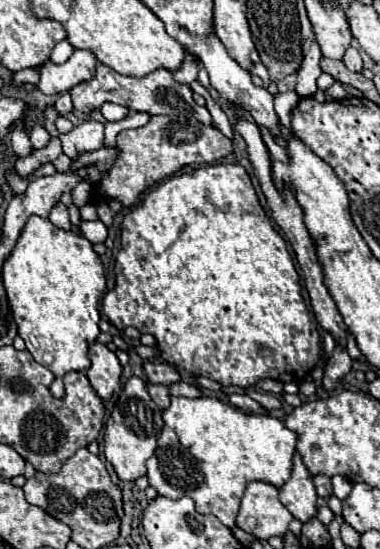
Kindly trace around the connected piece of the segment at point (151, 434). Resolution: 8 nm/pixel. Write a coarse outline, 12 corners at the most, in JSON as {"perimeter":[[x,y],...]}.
{"perimeter":[[132,376],[106,420],[104,456],[120,480],[146,474],[162,412]]}

